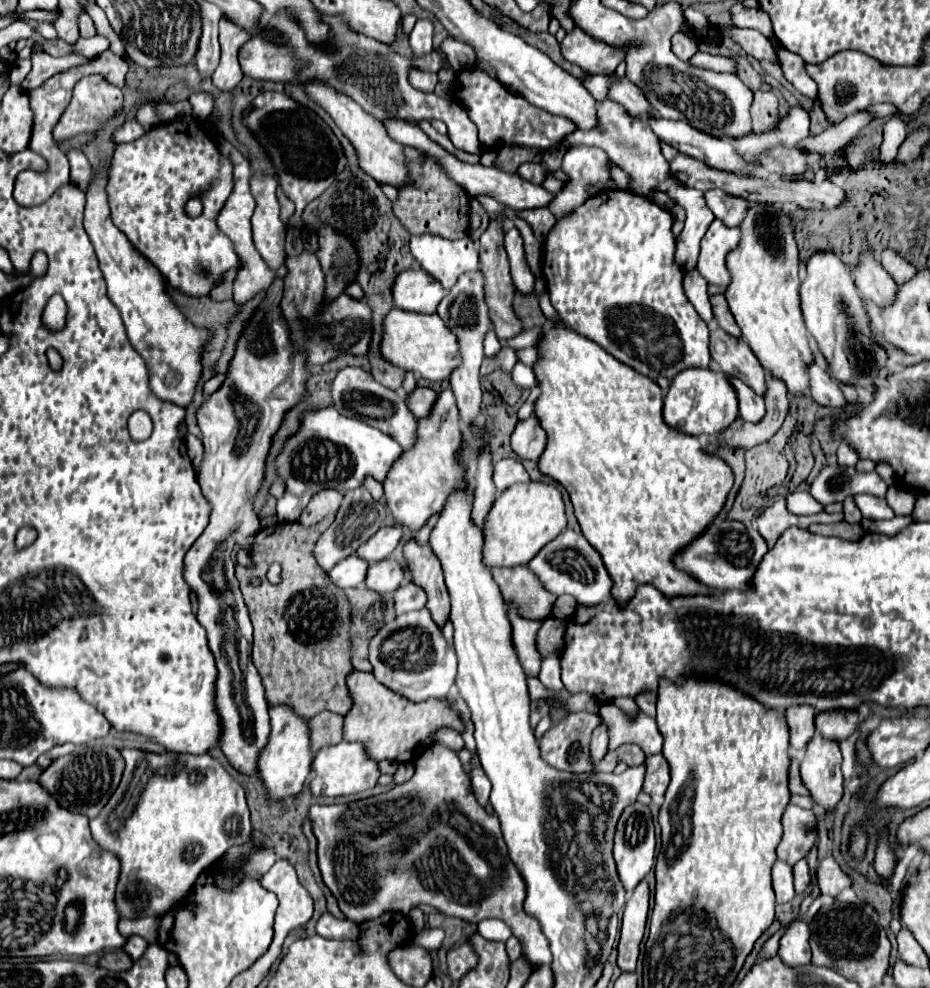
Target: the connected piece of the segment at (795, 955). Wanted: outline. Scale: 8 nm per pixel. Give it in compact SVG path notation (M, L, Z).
M794 921L780 939L780 949L778 949L780 959L784 959L788 967L808 965L812 957L808 939L810 939L808 925L804 921Z

